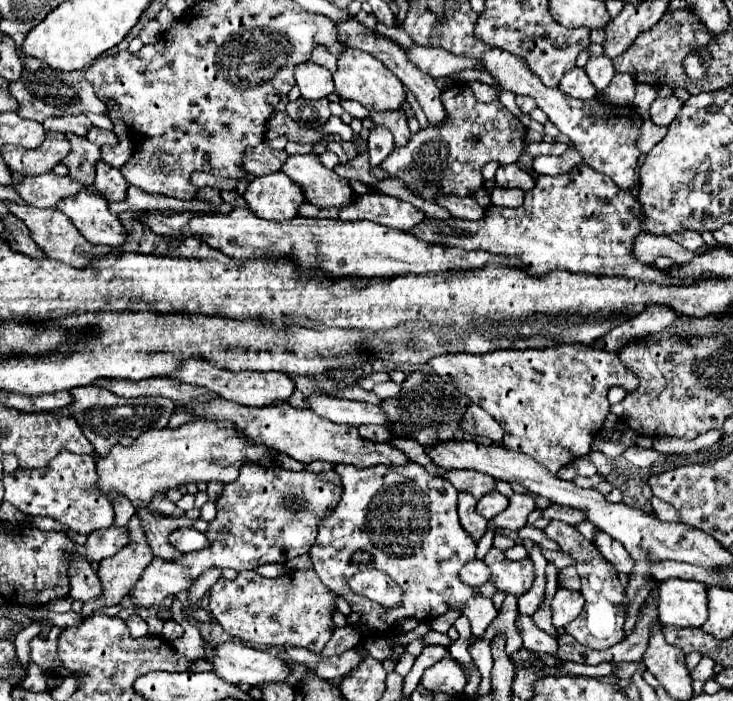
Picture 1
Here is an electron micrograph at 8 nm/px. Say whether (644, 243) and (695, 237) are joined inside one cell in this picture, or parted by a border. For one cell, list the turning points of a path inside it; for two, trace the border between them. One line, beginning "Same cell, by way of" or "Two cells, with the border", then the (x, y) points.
Two cells, with the border (671, 237), (675, 242), (678, 242), (683, 248), (686, 248), (691, 252), (695, 252), (696, 250), (699, 250), (699, 248), (705, 245)

